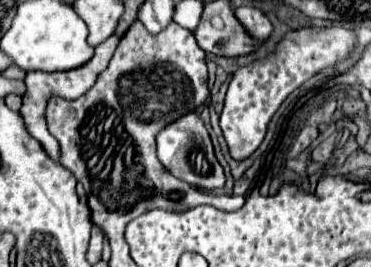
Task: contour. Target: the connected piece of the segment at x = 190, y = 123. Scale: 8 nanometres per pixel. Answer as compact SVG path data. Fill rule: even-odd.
M189 113L185 117L181 117L181 121L167 125L157 135L157 157L175 177L179 177L181 181L187 181L195 187L219 189L225 185L223 167L219 165L219 161L213 155L213 145L211 145L209 133L197 113Z

